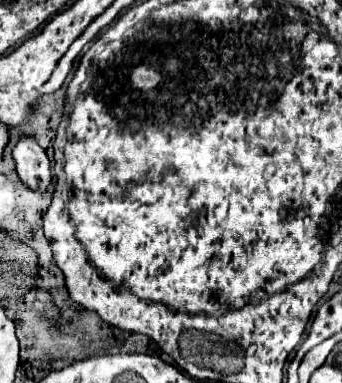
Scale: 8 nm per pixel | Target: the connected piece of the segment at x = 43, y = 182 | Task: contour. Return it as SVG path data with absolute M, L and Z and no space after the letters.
M21 138L13 150L21 182L35 192L45 192L51 184L51 164L45 150L33 138Z

